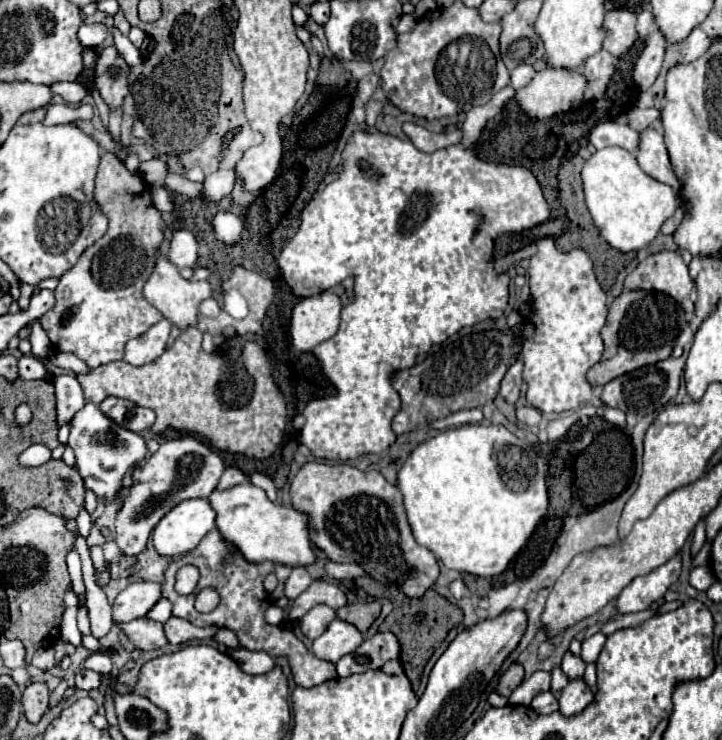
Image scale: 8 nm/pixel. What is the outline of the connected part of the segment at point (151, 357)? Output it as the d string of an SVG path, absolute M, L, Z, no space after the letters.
M162 319L154 327L150 327L144 335L130 339L126 343L124 361L130 365L146 365L156 361L166 349L170 329L172 329L172 323L168 319Z

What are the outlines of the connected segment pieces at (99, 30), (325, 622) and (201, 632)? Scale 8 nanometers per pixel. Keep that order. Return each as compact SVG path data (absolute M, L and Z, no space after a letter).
M84 23L78 31L78 39L84 47L98 47L100 43L104 43L104 39L108 37L108 27L104 23Z
M316 605L312 607L302 619L300 619L300 629L308 639L320 637L326 627L336 619L336 611L328 605Z
M170 617L170 619L164 623L164 631L166 631L166 637L168 637L170 643L180 645L180 643L188 643L188 641L192 641L192 639L208 639L208 637L214 635L216 627L200 629L200 627L192 625L192 623L186 621L186 619Z

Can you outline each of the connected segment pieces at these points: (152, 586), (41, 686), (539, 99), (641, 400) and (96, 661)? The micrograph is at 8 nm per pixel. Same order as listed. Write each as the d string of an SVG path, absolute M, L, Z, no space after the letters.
M150 581L132 583L116 597L112 605L112 621L126 623L144 617L160 597L162 595L158 583L150 583Z
M44 681L30 683L26 687L24 695L22 695L24 715L28 717L28 721L32 721L32 723L40 721L40 717L48 709L48 701L50 701L50 689L48 689L48 685Z
M544 69L538 71L536 77L530 81L530 85L516 91L516 99L520 107L534 119L548 119L554 117L558 111L566 111L570 103L582 101L586 91L586 77L582 77L580 71L574 69Z
M686 355L668 357L668 359L658 361L654 365L646 365L642 369L624 373L624 375L620 375L620 377L616 377L604 385L600 399L610 407L618 407L624 413L634 413L638 417L656 415L670 403L670 399L676 397L678 385L680 385L680 375L684 369L684 361L686 361Z
M90 653L84 661L84 667L86 669L92 669L92 671L98 671L102 675L110 675L110 669L112 669L112 661L108 655L104 653Z

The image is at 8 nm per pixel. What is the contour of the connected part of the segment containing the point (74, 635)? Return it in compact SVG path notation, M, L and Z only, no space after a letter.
M68 591L66 593L66 611L64 611L64 617L60 623L60 633L62 633L62 639L72 643L74 647L80 647L82 633L76 627L76 603L78 603L78 599L76 599L74 591Z

